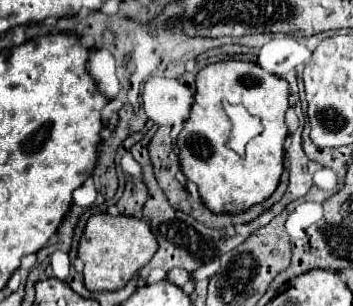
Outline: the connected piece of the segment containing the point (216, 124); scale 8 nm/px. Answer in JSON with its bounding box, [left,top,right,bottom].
[178,62,290,214]

